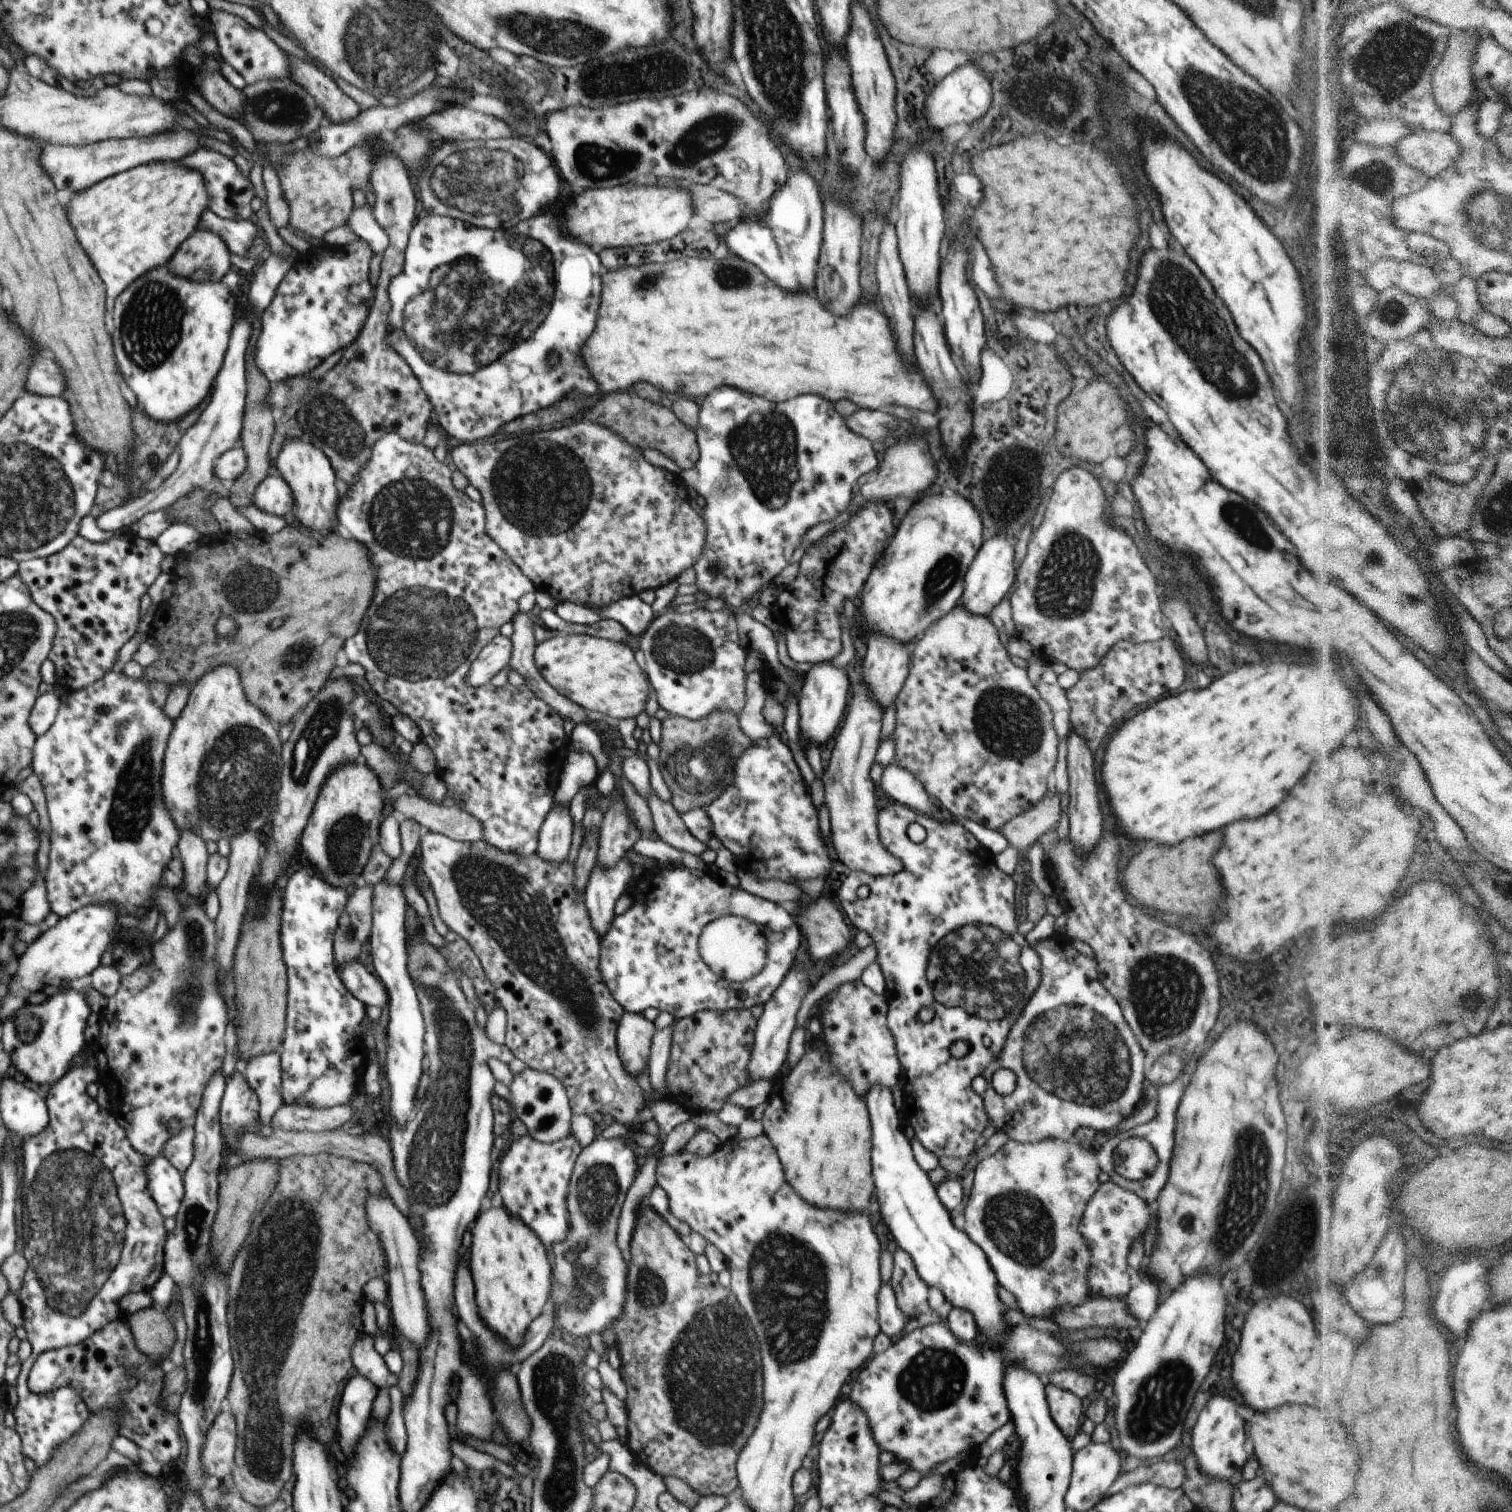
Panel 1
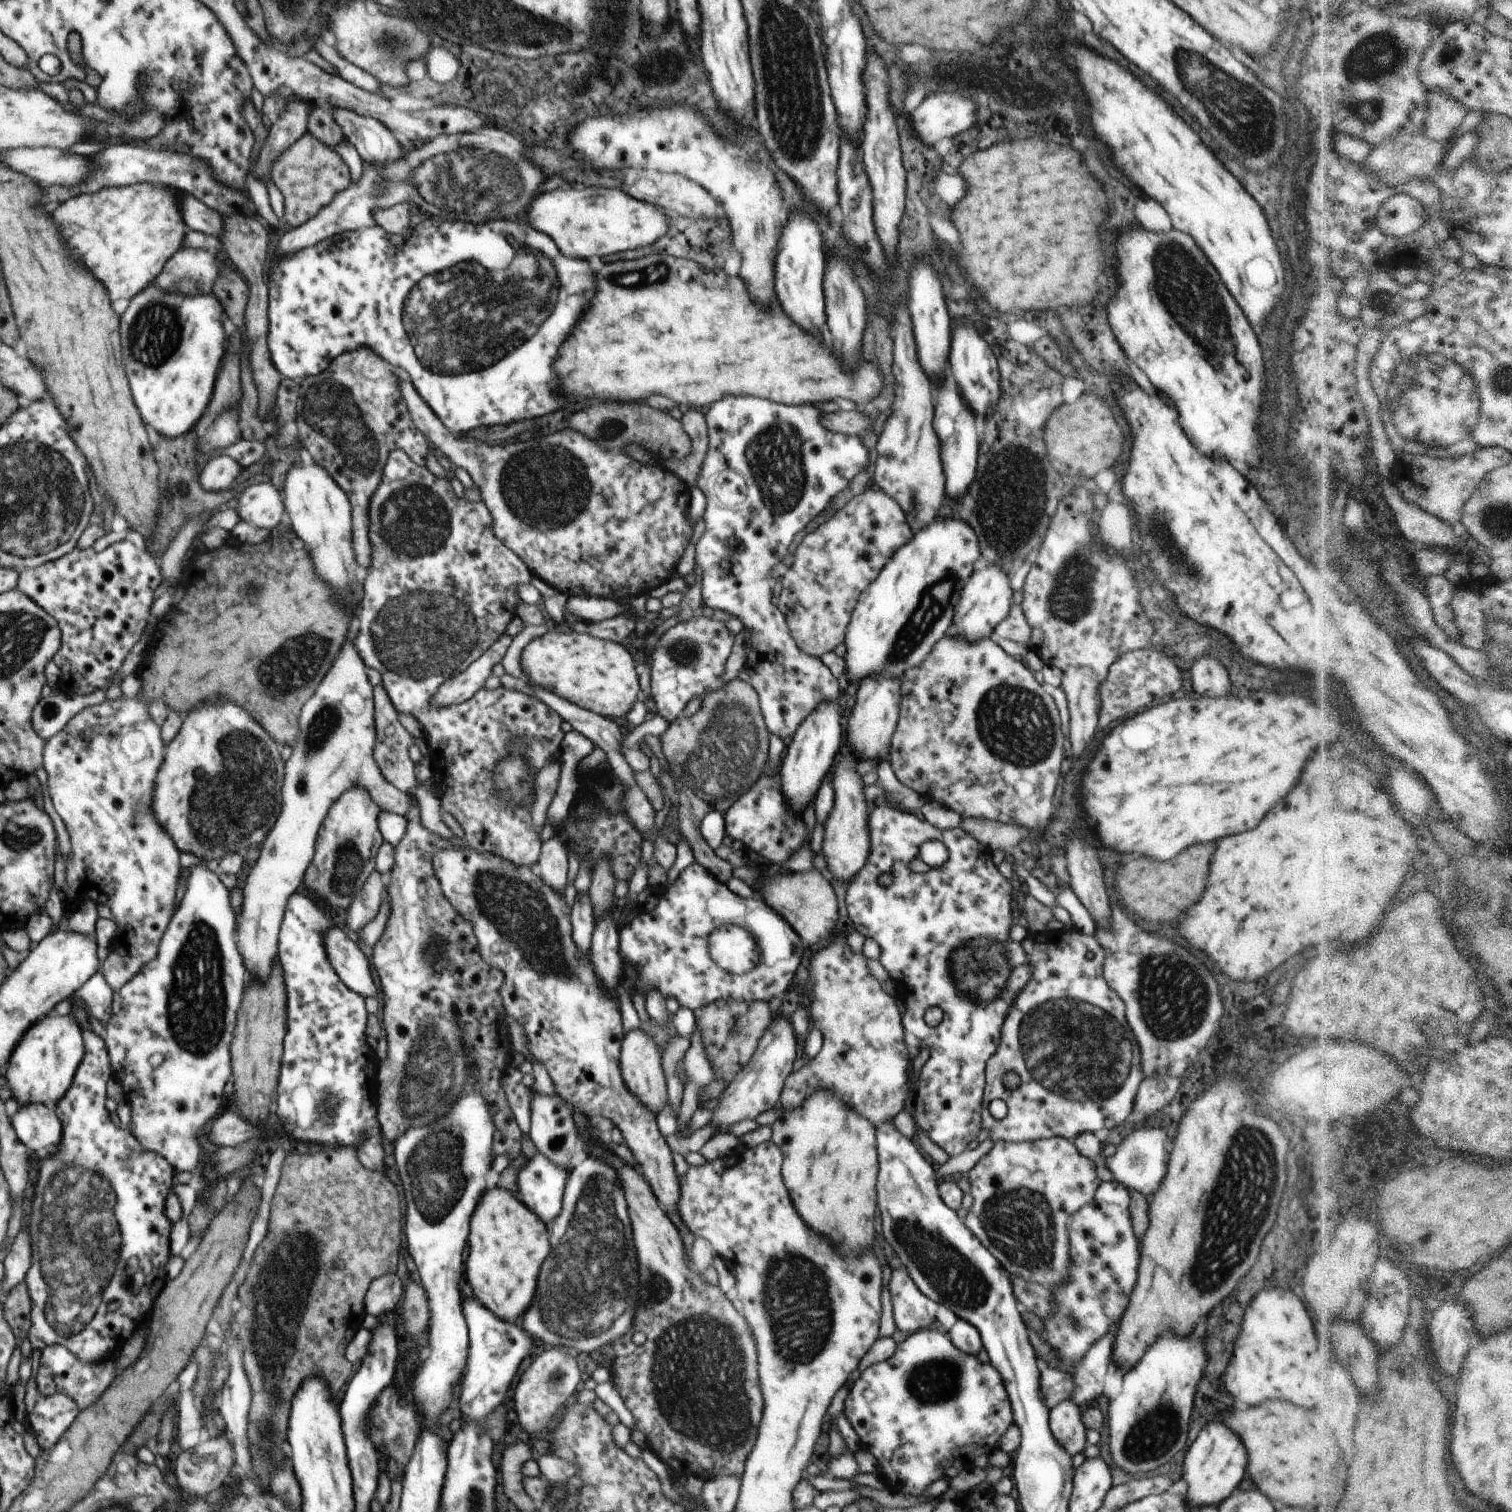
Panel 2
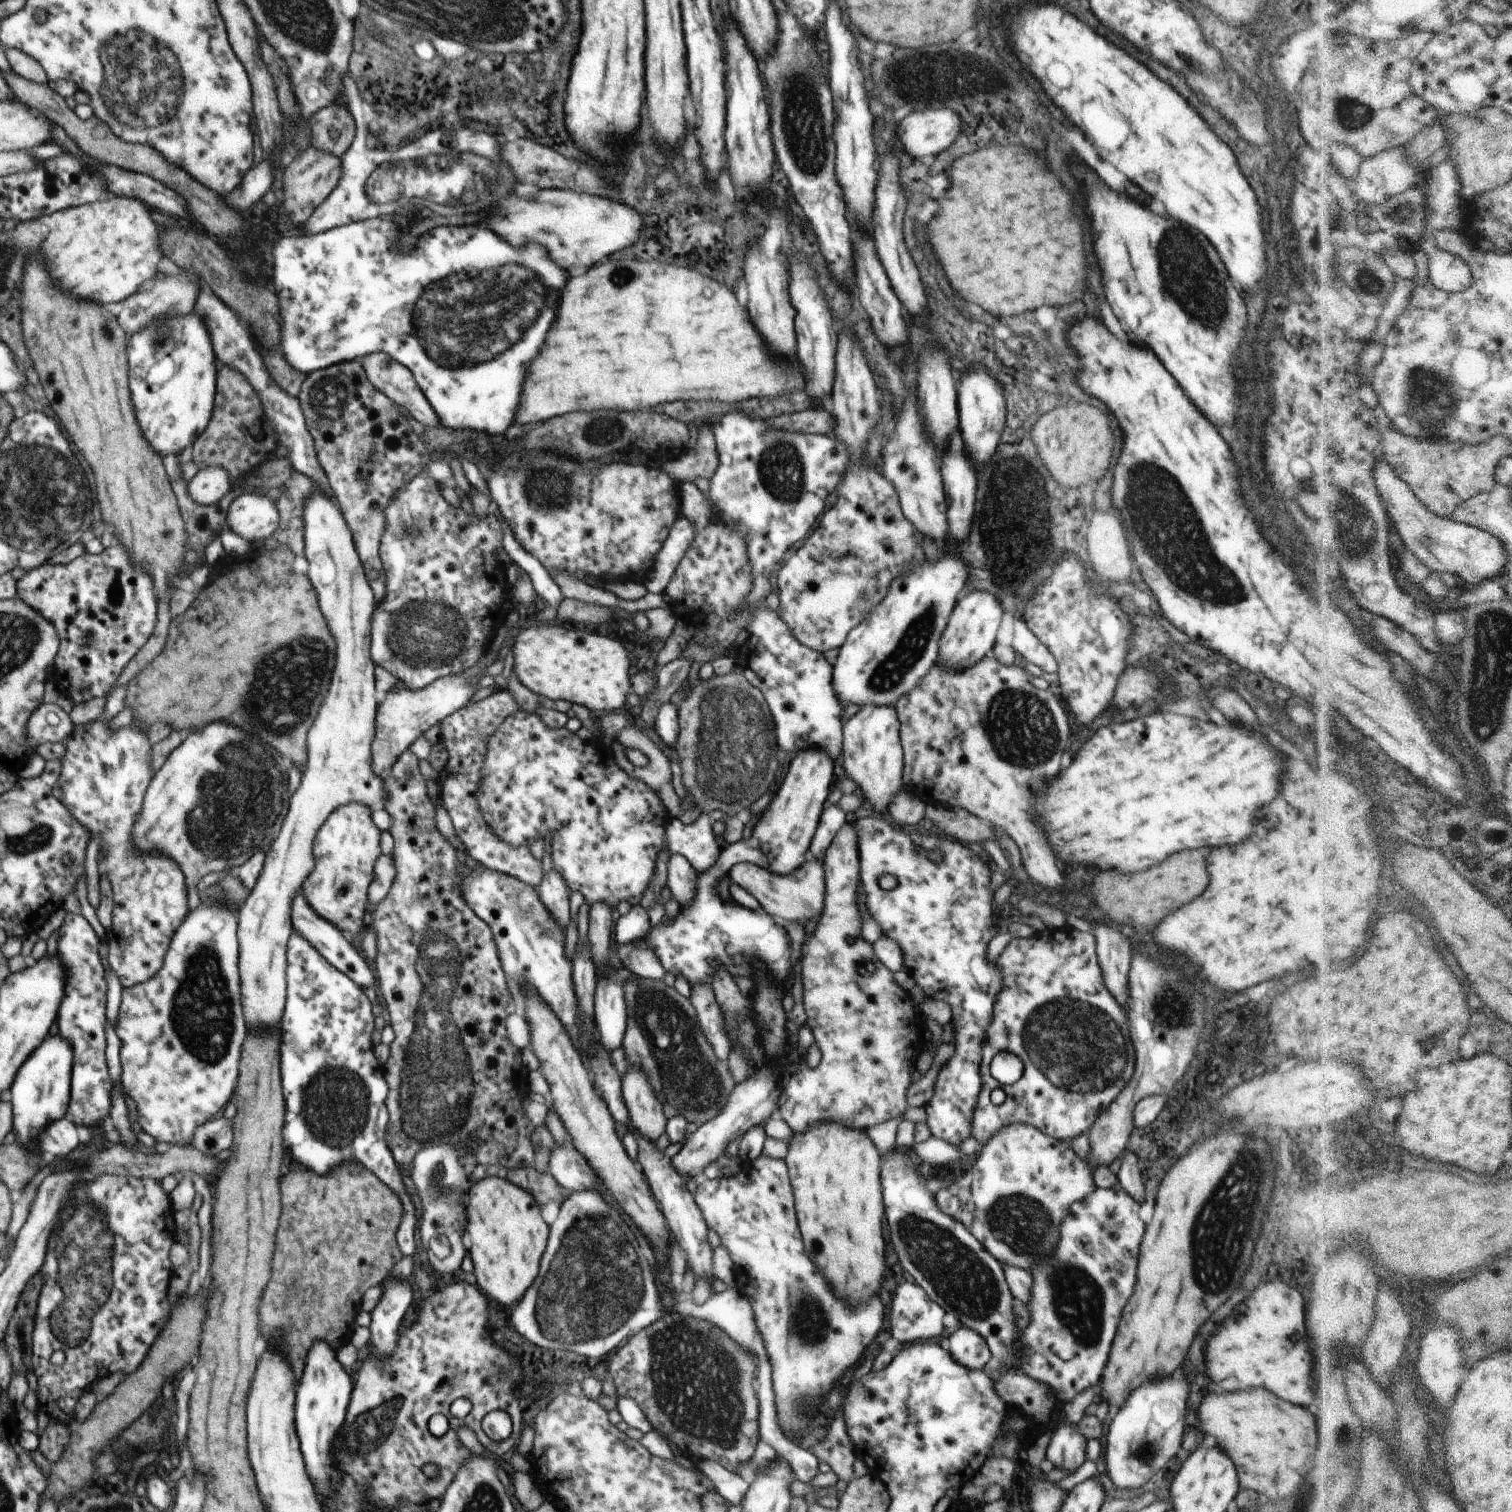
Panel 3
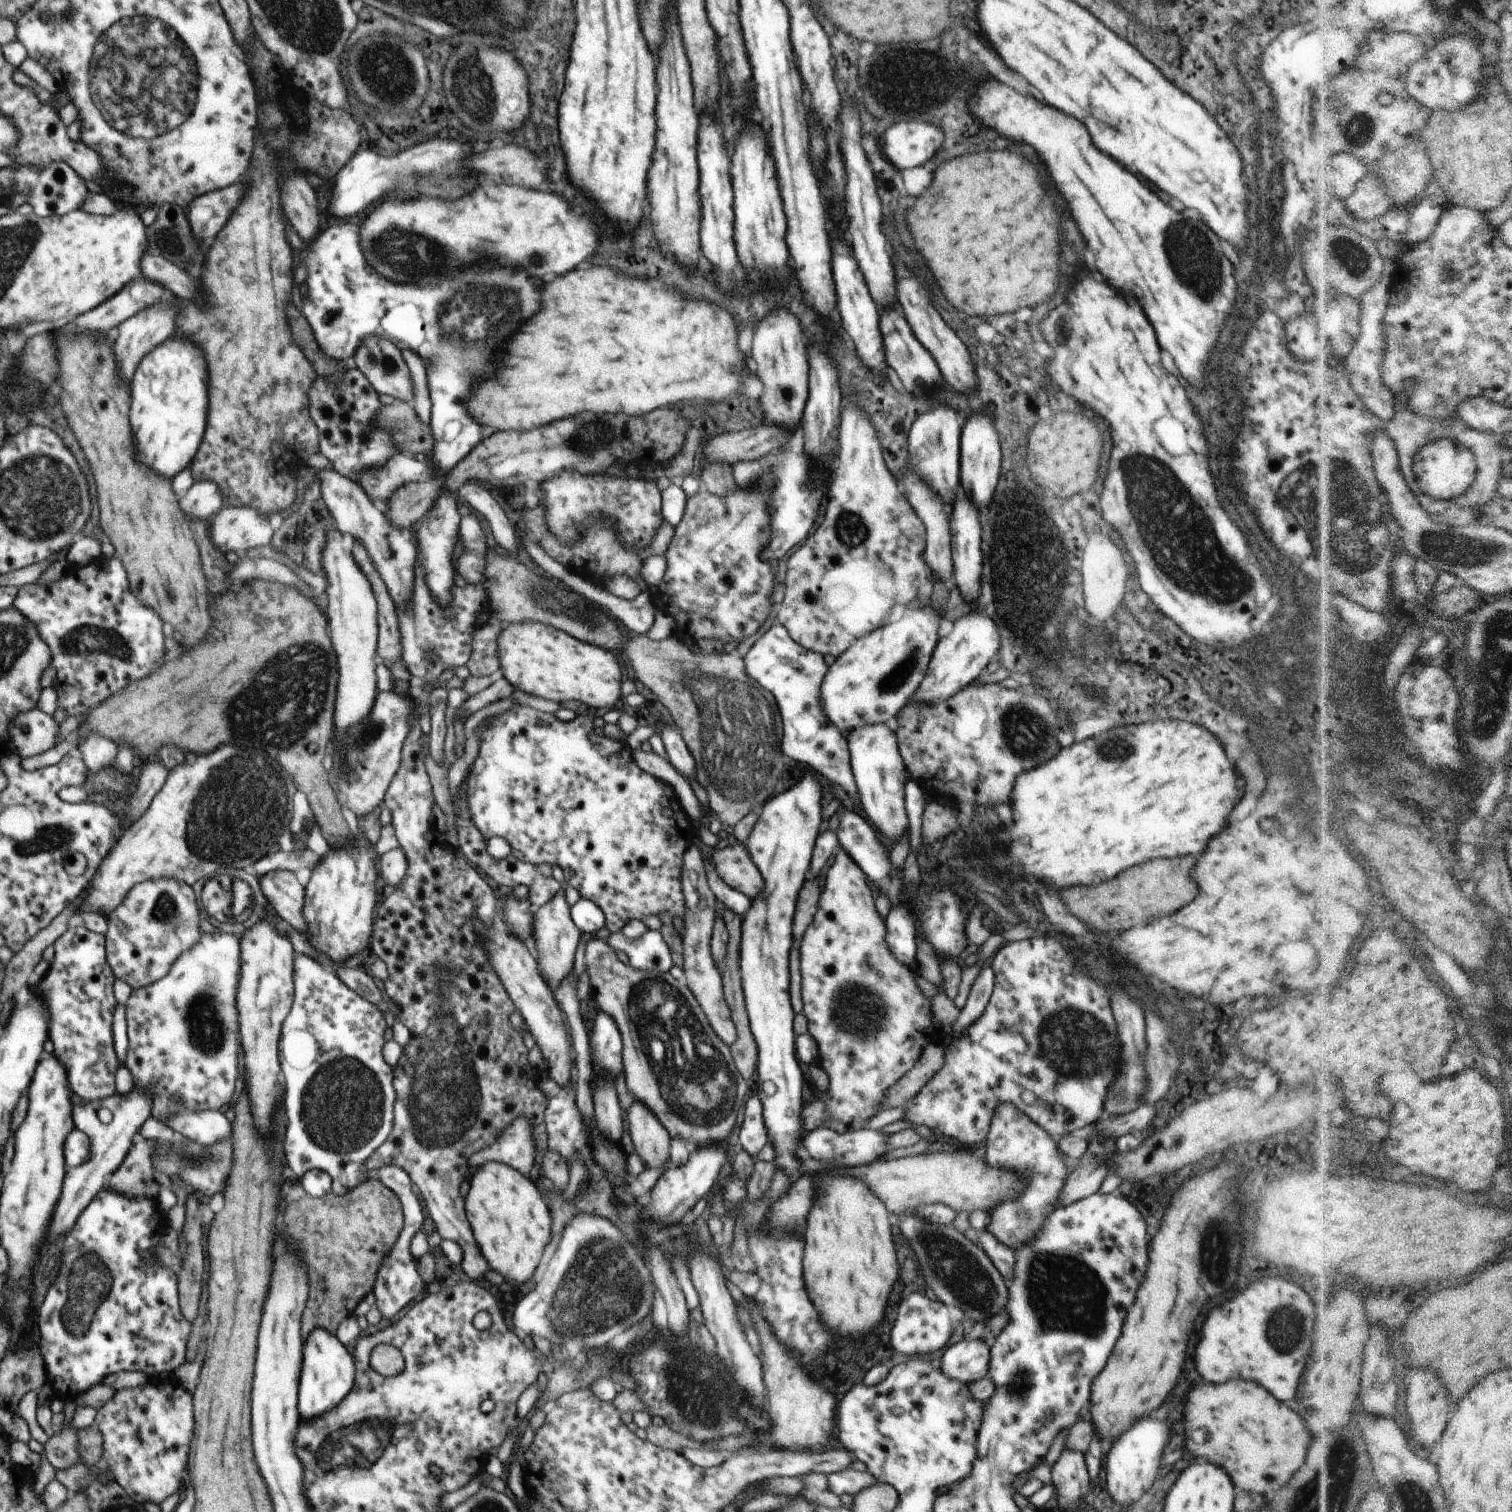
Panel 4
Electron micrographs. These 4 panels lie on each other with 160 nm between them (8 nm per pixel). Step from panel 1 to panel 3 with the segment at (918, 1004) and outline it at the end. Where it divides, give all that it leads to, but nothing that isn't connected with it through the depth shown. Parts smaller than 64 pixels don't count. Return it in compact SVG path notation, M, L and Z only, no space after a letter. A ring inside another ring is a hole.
M873 815L872 817L851 820L851 823L857 834L859 877L862 881L862 886L864 886L864 894L866 894L866 901L864 902L864 905L866 906L866 909L868 909L868 917L873 917L875 920L877 920L880 928L882 929L882 935L893 938L900 945L900 948L904 953L904 970L908 971L910 976L914 977L914 980L925 991L927 998L945 1000L948 1002L948 1004L950 1004L951 1011L953 1012L953 1020L950 1023L953 1024L954 1030L956 1031L956 1052L950 1062L948 1062L948 1064L942 1068L934 1088L934 1095L931 1101L926 1104L925 1109L927 1114L927 1125L931 1130L931 1134L936 1138L953 1144L956 1147L957 1144L960 1144L960 1142L962 1142L962 1140L964 1140L966 1137L971 1136L971 1124L973 1121L972 1117L974 1107L976 1106L978 1095L980 1094L980 1089L982 1088L980 1076L981 1072L979 1068L982 1058L981 1046L983 1045L984 1032L986 1032L988 1022L990 1022L992 1018L992 1006L994 1006L994 1000L996 1000L997 994L1001 992L1001 988L1003 987L1002 977L999 968L995 965L995 961L989 962L986 958L987 945L991 938L997 934L996 927L998 924L998 920L996 921L990 918L990 916L992 916L991 902L995 893L990 887L990 877L994 870L994 866L990 859L975 846L960 843L959 841L952 840L952 838L939 839L933 836L920 836L917 834L912 834L909 836L907 828L894 830L894 826L892 826L888 820L884 820L884 818L880 819L880 816ZM916 848L921 848L920 850L922 851L917 853L915 852ZM928 851L939 851L940 856L936 860L931 859ZM884 874L890 874L890 876L894 876L894 878L896 878L897 886L895 888L891 890L885 890L882 889L880 885L878 885L878 878L880 878L880 876L884 876Z

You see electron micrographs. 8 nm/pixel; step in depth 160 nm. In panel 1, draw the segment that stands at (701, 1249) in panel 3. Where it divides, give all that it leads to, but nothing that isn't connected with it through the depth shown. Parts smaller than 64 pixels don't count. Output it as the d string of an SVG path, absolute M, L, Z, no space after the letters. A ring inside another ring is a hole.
M429 831L424 837L421 837L417 856L419 866L422 872L428 878L428 884L434 891L436 902L438 902L438 911L440 918L450 931L462 936L474 952L474 955L480 960L481 966L486 974L486 978L490 980L490 984L494 986L494 994L499 1006L504 1008L507 1015L507 1030L504 1044L511 1050L514 1058L520 1062L548 1072L554 1078L558 1078L564 1088L569 1100L569 1106L573 1114L584 1114L592 1117L592 1114L601 1113L602 1115L612 1116L613 1119L623 1124L630 1131L639 1131L642 1126L642 1118L640 1112L645 1108L644 1094L641 1087L634 1076L628 1074L628 1070L622 1065L618 1050L616 1032L618 1022L624 1014L624 1008L612 998L610 990L606 988L602 974L598 970L598 960L600 960L600 936L598 932L592 928L590 922L590 914L584 903L584 896L576 892L574 882L576 882L575 865L568 862L567 859L562 864L554 865L554 862L546 862L538 857L538 854L530 854L530 856L519 856L518 854L506 853L488 844L488 842L464 842L456 841L448 836Z

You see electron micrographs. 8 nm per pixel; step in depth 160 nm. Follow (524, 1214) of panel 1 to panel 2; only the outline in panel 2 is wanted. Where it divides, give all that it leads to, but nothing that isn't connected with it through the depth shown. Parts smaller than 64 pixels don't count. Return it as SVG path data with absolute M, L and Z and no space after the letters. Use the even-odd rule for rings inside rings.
M538 1152L534 1157L528 1159L528 1164L518 1174L518 1198L533 1210L548 1228L551 1222L558 1216L562 1208L565 1184L568 1180L567 1170L560 1168L550 1162L542 1153Z

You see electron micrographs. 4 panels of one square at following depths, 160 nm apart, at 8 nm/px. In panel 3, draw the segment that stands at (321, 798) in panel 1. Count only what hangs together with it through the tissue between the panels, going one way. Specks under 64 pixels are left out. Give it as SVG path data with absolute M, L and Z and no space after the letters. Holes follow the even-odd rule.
M358 803L342 805L330 814L316 834L314 872L310 872L301 886L314 912L354 942L358 942L367 927L368 889L375 879L375 862L382 854L381 830L374 824L371 814L369 807Z

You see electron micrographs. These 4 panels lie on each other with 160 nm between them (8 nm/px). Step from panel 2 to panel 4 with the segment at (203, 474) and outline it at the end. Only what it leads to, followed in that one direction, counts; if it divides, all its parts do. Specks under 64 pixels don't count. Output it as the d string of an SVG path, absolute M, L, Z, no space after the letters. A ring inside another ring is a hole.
M212 481L195 482L179 505L188 522L208 521L224 506L218 485Z

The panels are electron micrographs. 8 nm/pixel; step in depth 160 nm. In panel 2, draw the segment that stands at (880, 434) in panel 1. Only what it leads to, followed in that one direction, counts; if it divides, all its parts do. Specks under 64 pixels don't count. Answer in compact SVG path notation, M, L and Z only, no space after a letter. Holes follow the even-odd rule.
M862 410L837 411L833 413L823 413L822 424L831 433L842 433L843 435L856 435L862 437L872 421L866 417Z

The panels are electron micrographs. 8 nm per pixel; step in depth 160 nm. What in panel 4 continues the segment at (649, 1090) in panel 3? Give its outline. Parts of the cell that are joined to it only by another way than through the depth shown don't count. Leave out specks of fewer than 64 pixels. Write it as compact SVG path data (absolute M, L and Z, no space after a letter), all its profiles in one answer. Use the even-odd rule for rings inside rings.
M636 1098L625 1116L635 1152L645 1168L666 1171L670 1158L670 1133L656 1115Z

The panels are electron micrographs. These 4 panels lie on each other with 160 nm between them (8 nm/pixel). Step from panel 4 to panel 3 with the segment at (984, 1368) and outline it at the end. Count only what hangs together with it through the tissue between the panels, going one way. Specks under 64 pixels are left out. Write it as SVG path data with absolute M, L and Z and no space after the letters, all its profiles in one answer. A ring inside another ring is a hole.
M968 1327L955 1331L944 1345L958 1364L973 1371L982 1371L993 1355L984 1337Z

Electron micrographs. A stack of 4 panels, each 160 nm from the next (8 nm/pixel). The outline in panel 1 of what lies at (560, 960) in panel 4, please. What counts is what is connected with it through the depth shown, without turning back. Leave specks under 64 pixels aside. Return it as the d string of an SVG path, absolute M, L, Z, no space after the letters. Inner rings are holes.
M552 806L538 832L538 845L535 854L546 862L562 864L568 859L572 845L573 821L569 806Z

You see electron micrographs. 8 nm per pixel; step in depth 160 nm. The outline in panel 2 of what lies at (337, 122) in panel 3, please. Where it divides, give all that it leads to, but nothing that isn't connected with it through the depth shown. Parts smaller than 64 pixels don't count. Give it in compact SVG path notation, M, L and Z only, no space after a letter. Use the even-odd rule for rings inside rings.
M311 107L307 132L333 149L334 146L345 140L342 127L334 120L332 108L328 110L326 108Z

